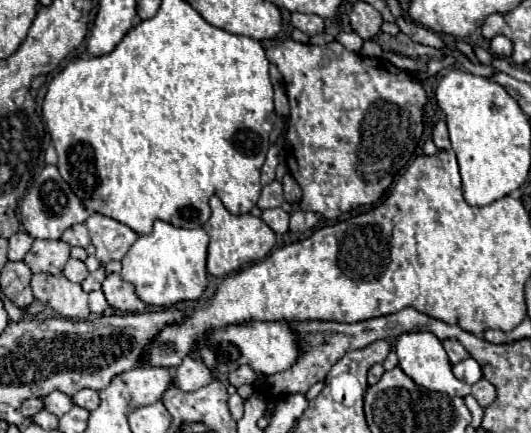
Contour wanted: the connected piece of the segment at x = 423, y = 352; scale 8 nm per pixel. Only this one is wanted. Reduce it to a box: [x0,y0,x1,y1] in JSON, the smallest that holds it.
[394,331,470,397]

